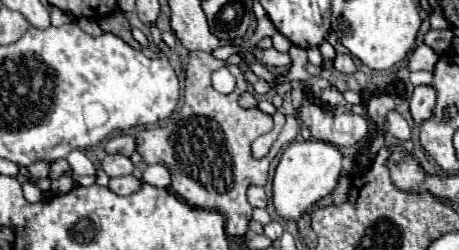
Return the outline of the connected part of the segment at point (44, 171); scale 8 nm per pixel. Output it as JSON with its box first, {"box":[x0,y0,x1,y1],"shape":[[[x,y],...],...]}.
{"box":[28,161,50,179],"shape":[[[36,161],[36,163],[32,163],[32,165],[28,167],[28,171],[30,171],[30,175],[36,177],[36,179],[48,177],[48,175],[50,175],[50,163],[46,163],[46,161]]]}

